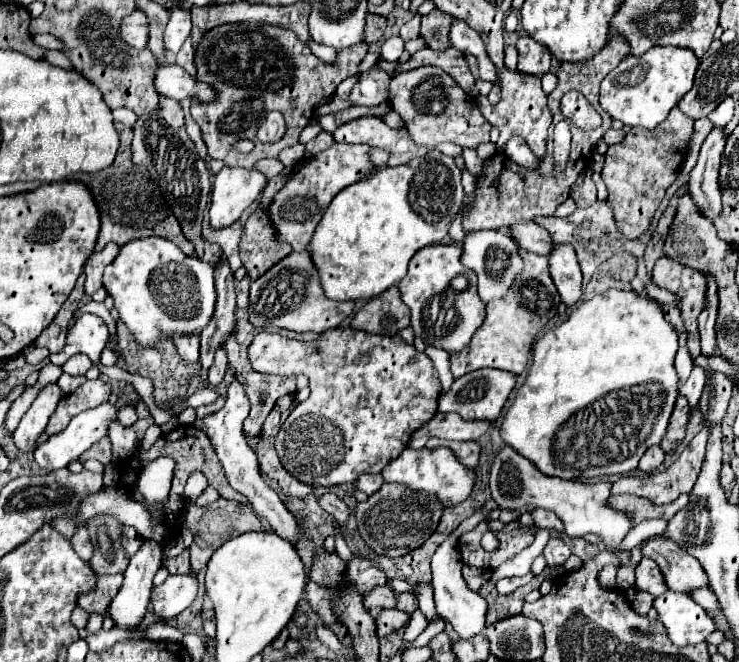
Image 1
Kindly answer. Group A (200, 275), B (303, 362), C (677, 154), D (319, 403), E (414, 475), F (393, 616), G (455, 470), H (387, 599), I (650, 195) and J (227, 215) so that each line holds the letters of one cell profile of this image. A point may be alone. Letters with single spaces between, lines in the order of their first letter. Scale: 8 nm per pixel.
A
B D
C I
E G
F
H
J

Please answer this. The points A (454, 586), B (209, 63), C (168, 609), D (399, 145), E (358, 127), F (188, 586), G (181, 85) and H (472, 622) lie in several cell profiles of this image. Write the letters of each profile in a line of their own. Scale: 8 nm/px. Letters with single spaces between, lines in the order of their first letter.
A H
B
C F
D E
G

